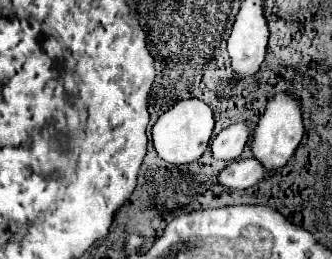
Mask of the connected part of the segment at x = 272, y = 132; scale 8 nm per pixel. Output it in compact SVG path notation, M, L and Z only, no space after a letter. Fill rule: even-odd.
M279 92L269 100L265 114L261 116L257 128L253 130L253 140L251 140L253 156L257 160L261 160L265 164L265 168L269 168L271 172L277 172L289 162L289 158L293 156L295 148L299 146L303 134L305 134L303 110L301 110L297 96L291 92Z

